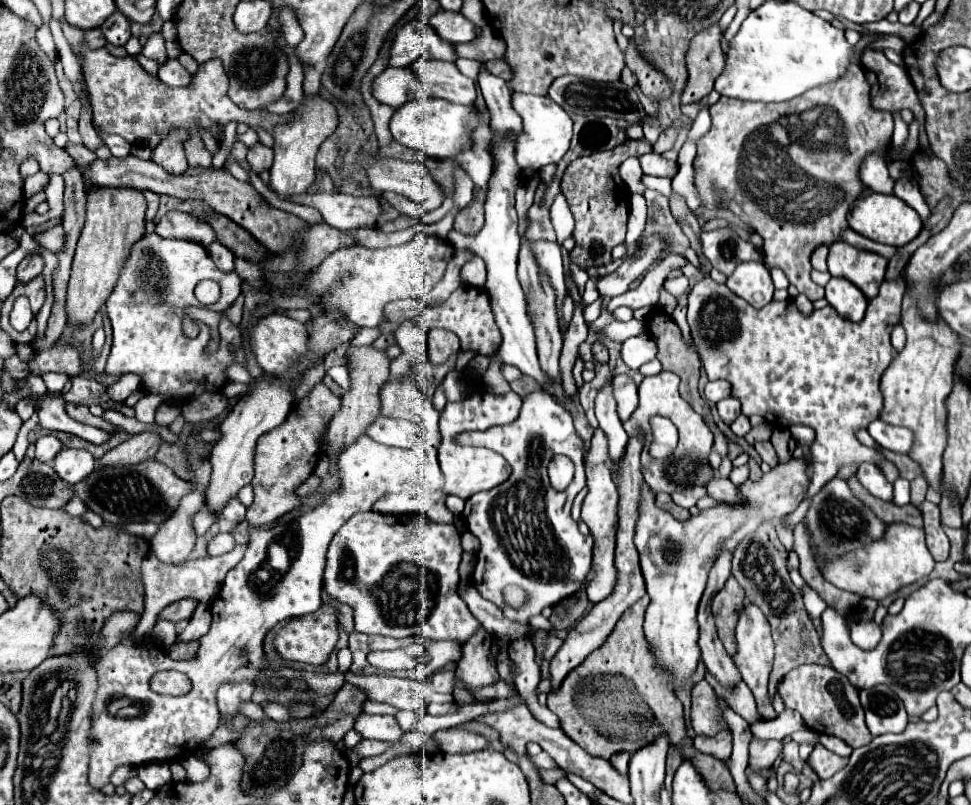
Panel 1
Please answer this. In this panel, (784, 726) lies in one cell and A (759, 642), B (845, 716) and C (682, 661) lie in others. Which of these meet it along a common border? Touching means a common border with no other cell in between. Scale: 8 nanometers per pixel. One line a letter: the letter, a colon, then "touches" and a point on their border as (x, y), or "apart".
A: touches (769, 720)
B: touches (800, 716)
C: apart

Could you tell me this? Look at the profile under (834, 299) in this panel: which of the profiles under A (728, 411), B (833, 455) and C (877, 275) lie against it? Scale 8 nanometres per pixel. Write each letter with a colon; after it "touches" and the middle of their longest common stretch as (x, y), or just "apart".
A: apart
B: touches (847, 318)
C: touches (852, 284)

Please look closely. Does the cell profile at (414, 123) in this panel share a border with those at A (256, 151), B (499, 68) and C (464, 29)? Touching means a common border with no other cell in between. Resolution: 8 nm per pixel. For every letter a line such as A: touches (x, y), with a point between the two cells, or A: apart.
A: apart
B: apart
C: apart

